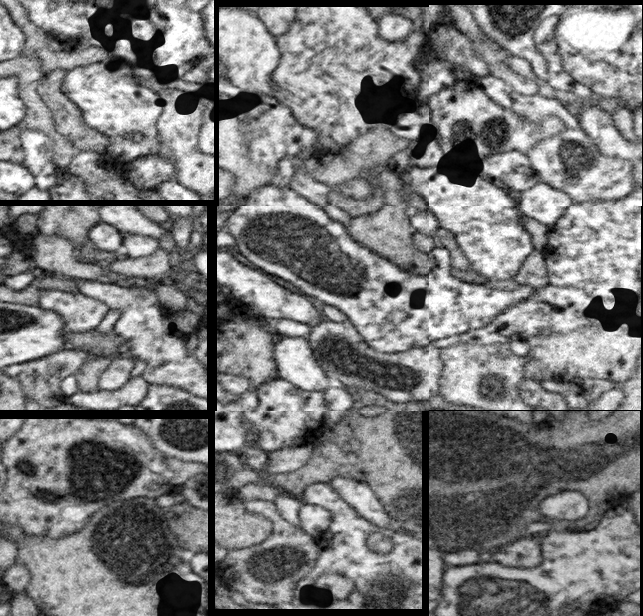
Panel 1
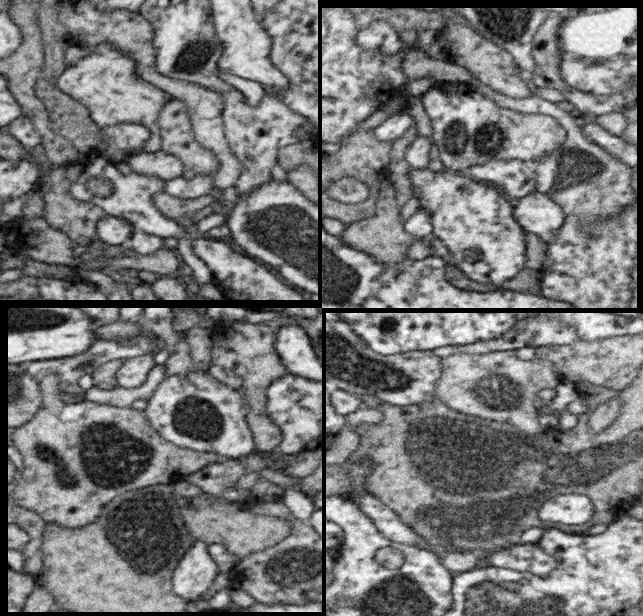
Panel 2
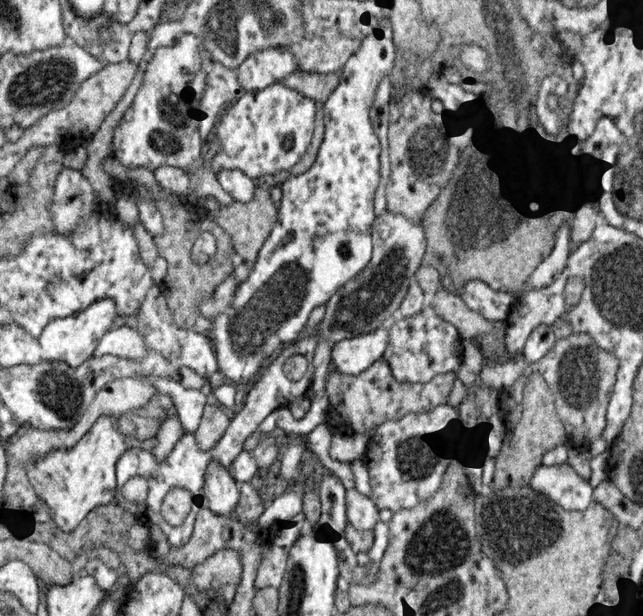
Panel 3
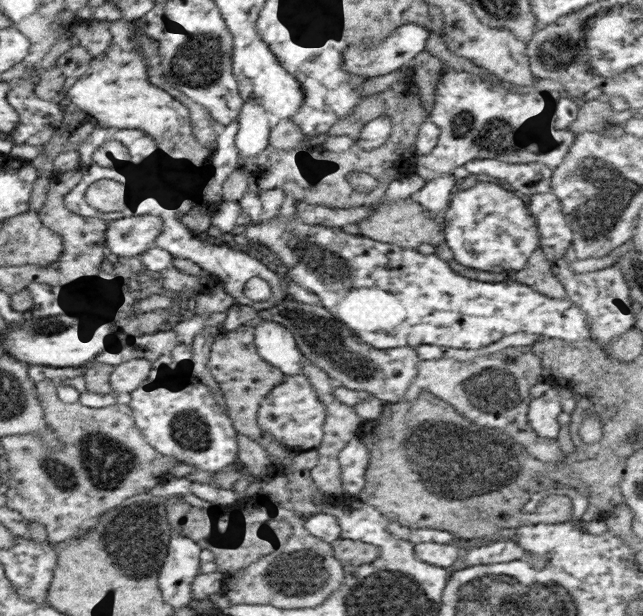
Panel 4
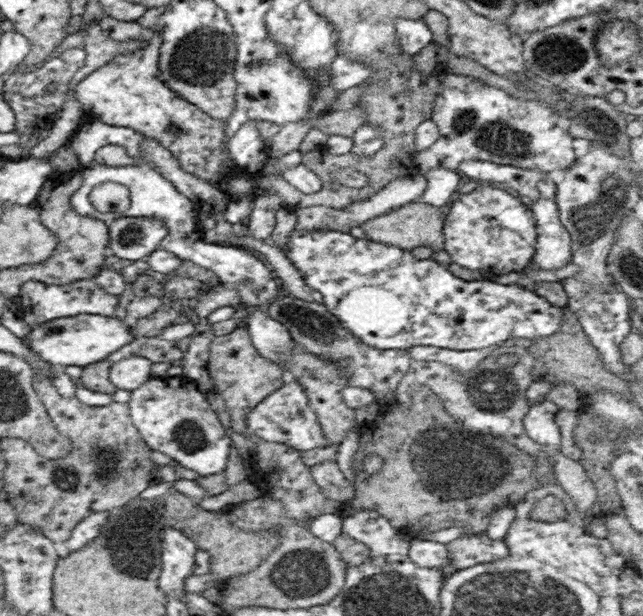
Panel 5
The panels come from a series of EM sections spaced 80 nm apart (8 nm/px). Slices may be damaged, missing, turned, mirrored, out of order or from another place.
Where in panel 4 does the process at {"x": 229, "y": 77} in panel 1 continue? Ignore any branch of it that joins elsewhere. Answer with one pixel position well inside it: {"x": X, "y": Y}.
{"x": 260, "y": 77}

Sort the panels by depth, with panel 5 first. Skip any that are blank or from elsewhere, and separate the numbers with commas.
5, 4, 3, 2, 1

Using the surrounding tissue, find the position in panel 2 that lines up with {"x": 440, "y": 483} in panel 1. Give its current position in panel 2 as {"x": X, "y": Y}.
{"x": 448, "y": 487}

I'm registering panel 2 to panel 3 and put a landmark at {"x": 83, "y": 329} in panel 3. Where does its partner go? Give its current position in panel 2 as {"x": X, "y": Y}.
{"x": 260, "y": 67}

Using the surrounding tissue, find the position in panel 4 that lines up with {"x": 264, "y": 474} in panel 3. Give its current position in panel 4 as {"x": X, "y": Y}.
{"x": 149, "y": 277}

